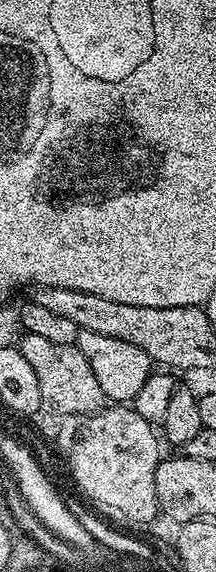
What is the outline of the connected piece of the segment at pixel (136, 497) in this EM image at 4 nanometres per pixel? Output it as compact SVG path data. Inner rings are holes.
M104 406L99 412L92 412L88 416L67 416L61 423L58 428L58 444L62 447L62 456L70 467L70 476L79 488L77 491L91 505L99 504L100 507L107 508L111 516L109 519L114 522L123 520L126 524L150 524L154 519L159 519L156 466L160 459L160 436L155 425L140 418L140 414L136 414L130 406Z

